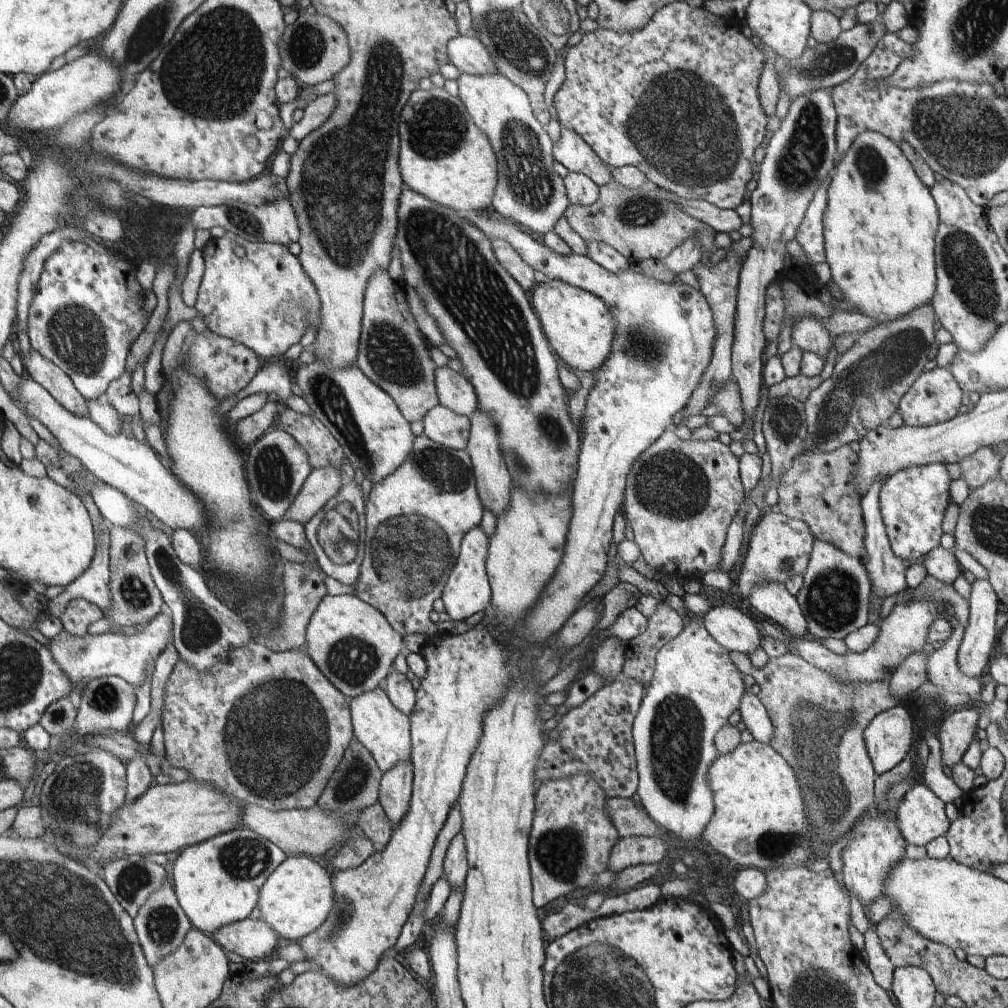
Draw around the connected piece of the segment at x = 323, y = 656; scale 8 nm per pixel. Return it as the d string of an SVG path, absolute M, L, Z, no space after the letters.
M327 595L307 627L307 654L326 678L350 699L359 697L362 692L376 690L376 686L389 676L400 648L400 634L388 623L387 616L353 595Z

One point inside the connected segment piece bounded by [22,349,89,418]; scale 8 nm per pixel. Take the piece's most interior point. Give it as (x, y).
(54, 380)

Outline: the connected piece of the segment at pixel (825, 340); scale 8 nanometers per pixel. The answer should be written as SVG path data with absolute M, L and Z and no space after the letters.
M804 316L796 321L792 328L792 343L800 350L818 354L826 360L830 348L833 347L829 332L818 317Z

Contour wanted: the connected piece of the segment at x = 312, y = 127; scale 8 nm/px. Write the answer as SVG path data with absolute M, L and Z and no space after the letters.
M330 93L320 96L310 102L304 109L304 116L300 122L293 122L289 136L298 142L302 141L310 132L316 131L326 123L336 106L336 94Z

